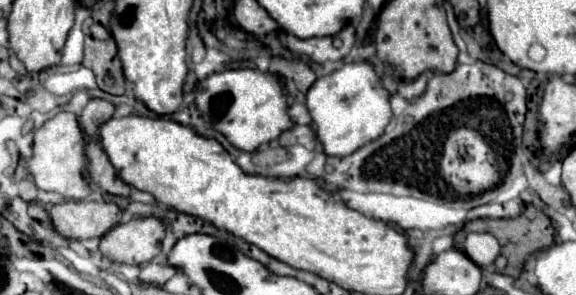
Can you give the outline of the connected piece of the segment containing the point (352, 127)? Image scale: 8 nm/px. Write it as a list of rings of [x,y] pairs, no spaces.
[[[370,62],[344,64],[330,76],[322,76],[306,94],[312,128],[318,144],[328,156],[348,156],[360,146],[376,140],[392,118],[388,92],[378,86],[378,74]]]

